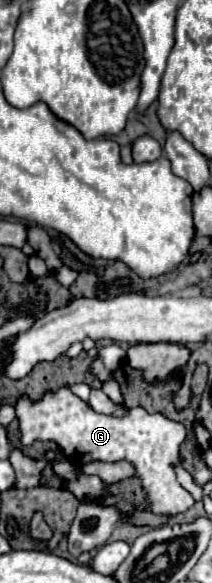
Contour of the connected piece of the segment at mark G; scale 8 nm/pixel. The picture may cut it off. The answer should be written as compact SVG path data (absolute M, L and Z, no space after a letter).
M67 386L47 392L41 400L31 400L29 396L19 396L17 404L17 420L21 430L21 442L25 446L35 440L55 442L67 460L77 464L87 464L93 460L103 462L119 462L129 460L137 468L137 476L141 478L143 488L149 496L149 506L155 514L181 514L195 504L193 496L181 488L175 478L171 464L179 462L179 446L187 436L187 430L181 422L169 420L163 414L149 414L143 408L133 408L125 418L97 414L89 404L77 398Z

